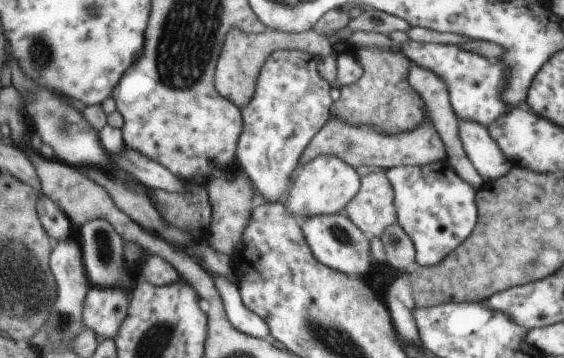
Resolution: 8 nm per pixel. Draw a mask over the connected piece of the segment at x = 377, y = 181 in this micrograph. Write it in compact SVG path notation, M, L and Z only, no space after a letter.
M371 172L361 176L359 191L345 207L349 221L360 226L361 231L371 237L381 238L389 227L396 223L396 210L393 203L392 184L384 172Z

